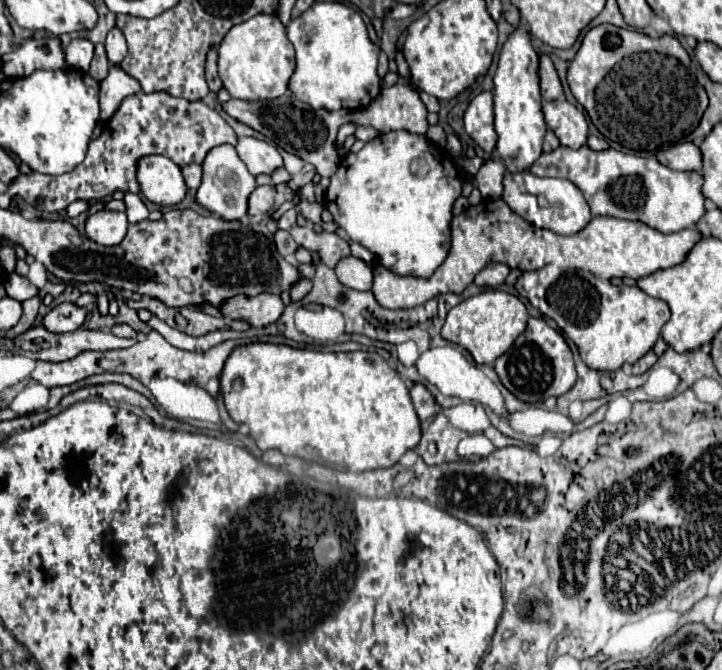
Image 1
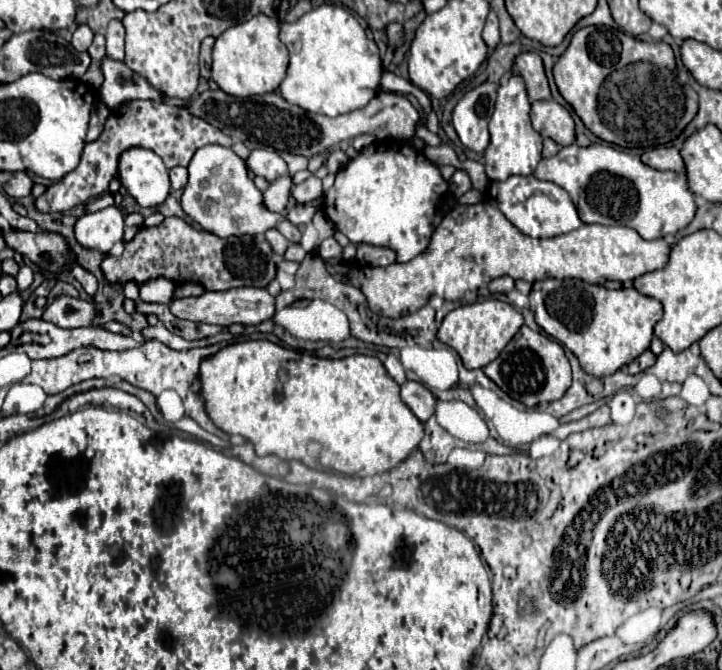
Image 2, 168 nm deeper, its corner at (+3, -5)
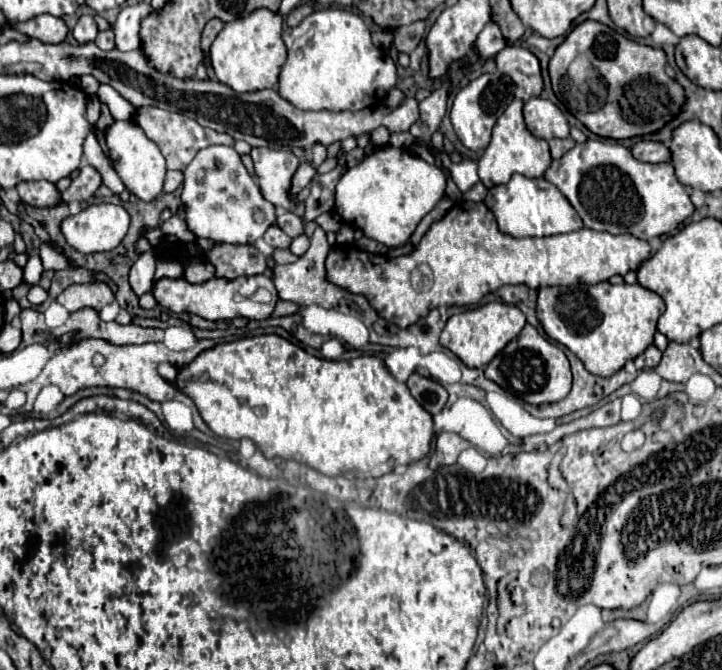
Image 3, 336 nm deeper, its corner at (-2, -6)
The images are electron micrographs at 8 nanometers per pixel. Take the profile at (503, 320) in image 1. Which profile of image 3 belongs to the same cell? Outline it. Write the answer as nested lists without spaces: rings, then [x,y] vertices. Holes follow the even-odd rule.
[[[489,302],[481,308],[473,308],[461,314],[455,314],[447,320],[441,332],[441,344],[449,348],[461,362],[469,368],[485,368],[525,326],[525,314],[505,302]]]

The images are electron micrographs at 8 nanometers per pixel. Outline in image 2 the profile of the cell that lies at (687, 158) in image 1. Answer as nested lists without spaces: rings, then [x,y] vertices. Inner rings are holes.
[[[658,145],[649,147],[640,157],[646,165],[654,169],[670,169],[670,171],[684,171],[684,161],[680,159],[680,151],[673,146]]]

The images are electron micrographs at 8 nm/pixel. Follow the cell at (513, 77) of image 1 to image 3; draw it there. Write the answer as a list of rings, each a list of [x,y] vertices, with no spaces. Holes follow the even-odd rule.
[[[513,98],[513,102],[507,106],[503,116],[497,118],[493,126],[493,140],[483,152],[479,160],[479,178],[487,188],[507,184],[513,174],[523,174],[527,178],[537,178],[543,176],[543,172],[551,164],[551,154],[549,154],[549,144],[546,140],[541,140],[533,136],[527,130],[525,118],[523,118],[523,100]]]

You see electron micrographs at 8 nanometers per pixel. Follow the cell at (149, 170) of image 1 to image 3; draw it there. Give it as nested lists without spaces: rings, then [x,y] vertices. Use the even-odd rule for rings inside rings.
[[[131,120],[115,122],[113,126],[107,128],[105,142],[109,146],[109,154],[111,154],[115,172],[119,174],[119,178],[123,180],[123,184],[127,186],[127,190],[131,194],[135,194],[143,202],[153,202],[155,198],[159,198],[163,194],[163,182],[165,182],[165,174],[167,174],[165,158],[159,152],[157,144],[151,142],[135,122],[131,122]]]

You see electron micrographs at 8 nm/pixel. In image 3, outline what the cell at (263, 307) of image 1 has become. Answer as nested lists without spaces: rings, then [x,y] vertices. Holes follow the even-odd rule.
[[[259,274],[259,276],[241,276],[235,280],[223,280],[223,278],[211,278],[203,284],[189,284],[187,280],[169,280],[163,278],[153,286],[153,296],[155,300],[175,312],[187,312],[187,314],[197,314],[205,320],[233,320],[237,316],[249,318],[249,320],[265,320],[273,314],[273,308],[277,304],[277,290],[273,286],[273,280],[267,274]],[[269,292],[271,300],[269,302],[261,302],[261,294]]]

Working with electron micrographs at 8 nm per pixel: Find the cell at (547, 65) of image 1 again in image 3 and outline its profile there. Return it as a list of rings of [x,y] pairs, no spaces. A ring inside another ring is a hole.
[[[505,46],[497,56],[497,68],[501,74],[507,74],[517,86],[521,86],[527,98],[541,96],[543,76],[539,60],[533,52],[519,46]]]

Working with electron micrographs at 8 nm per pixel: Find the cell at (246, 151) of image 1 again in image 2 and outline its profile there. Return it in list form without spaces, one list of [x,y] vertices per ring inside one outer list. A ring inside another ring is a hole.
[[[254,149],[248,157],[248,167],[254,175],[262,175],[268,183],[288,173],[286,161],[276,151],[268,151],[268,149]]]

